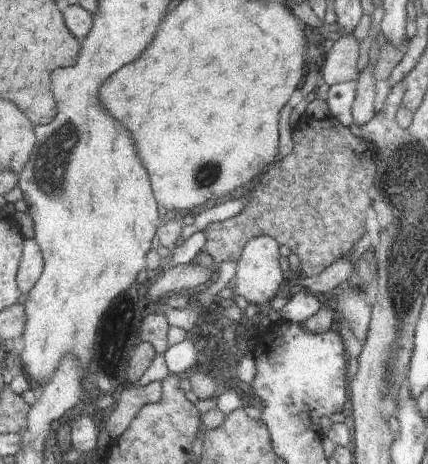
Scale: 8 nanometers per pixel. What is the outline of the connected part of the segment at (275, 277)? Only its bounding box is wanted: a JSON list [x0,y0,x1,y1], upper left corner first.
[230,236,281,311]

